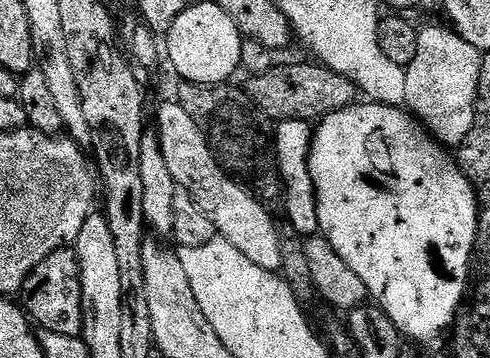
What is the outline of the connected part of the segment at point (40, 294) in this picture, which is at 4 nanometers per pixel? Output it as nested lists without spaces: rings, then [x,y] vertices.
[[[66,247],[47,255],[47,259],[43,259],[43,263],[39,263],[39,267],[35,267],[35,271],[31,271],[31,275],[25,280],[24,297],[23,308],[34,326],[55,331],[55,335],[80,337],[83,327],[83,291],[81,290],[81,260],[77,258],[76,248]]]

